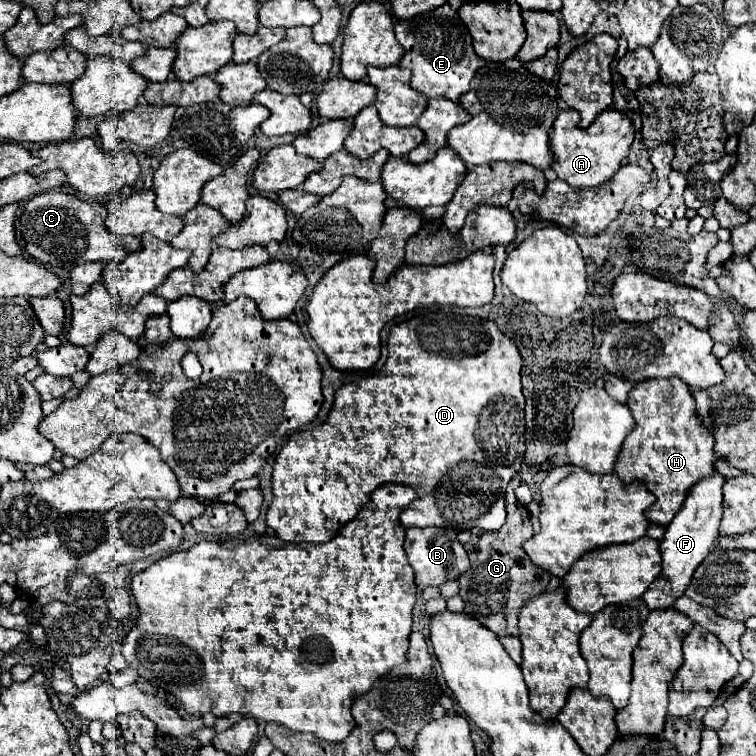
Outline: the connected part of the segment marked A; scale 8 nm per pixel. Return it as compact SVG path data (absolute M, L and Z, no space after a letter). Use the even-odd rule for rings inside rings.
M562 110L552 124L550 146L554 154L552 170L572 188L592 188L614 176L614 172L624 164L630 144L634 142L632 120L618 110L602 112L590 128L578 128L578 116L574 110Z

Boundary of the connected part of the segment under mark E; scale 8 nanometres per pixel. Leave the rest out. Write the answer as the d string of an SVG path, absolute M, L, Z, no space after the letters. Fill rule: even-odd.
M448 4L410 20L398 20L394 30L398 42L404 46L404 56L398 66L412 70L410 84L414 90L424 92L426 98L444 96L458 102L460 94L470 90L470 80L474 78L476 70L484 66L484 60L476 56L472 48L468 28L460 20L458 12L452 10Z

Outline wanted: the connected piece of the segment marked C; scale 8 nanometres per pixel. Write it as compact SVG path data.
M42 192L30 198L26 204L20 224L22 224L22 238L24 248L30 258L42 264L46 270L54 272L60 280L70 280L68 270L74 264L86 262L120 262L130 252L140 248L140 238L136 236L114 236L104 220L106 208L98 202L84 202L66 192Z

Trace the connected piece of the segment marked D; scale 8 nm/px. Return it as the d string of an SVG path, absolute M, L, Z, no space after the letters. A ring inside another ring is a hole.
M432 308L428 312L422 312L414 316L412 320L406 320L402 324L396 324L390 330L388 338L388 360L382 368L374 370L372 374L344 384L342 388L336 390L336 400L334 406L326 418L326 422L318 428L312 430L300 430L294 432L280 454L276 456L274 462L274 472L272 472L272 494L274 500L268 508L266 514L266 524L274 530L274 534L284 540L284 542L310 542L310 544L324 544L330 542L342 524L348 524L354 520L356 512L360 506L368 500L370 492L378 488L380 484L386 482L396 482L396 484L408 484L414 490L418 490L418 500L412 500L400 514L400 524L404 528L412 526L442 526L442 528L454 528L454 530L470 530L470 528L482 528L482 530L500 530L504 520L506 520L506 508L504 508L504 490L512 476L520 470L524 452L526 452L526 424L524 424L524 394L522 394L522 384L520 384L520 370L522 370L522 356L518 346L504 336L494 322L490 322L486 316L480 316L478 310L466 310L466 308ZM488 406L488 420L480 420L482 410Z

